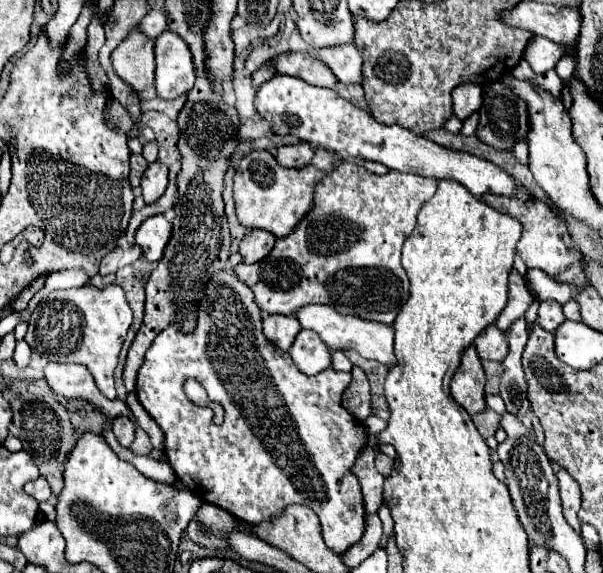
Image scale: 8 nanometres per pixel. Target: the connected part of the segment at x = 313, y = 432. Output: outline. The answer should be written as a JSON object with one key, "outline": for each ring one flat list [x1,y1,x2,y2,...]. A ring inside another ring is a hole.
{"outline":[[220,271,216,273,206,287,206,293,200,301,200,315,198,315,198,327,192,335,184,335,178,331,176,325,170,325,166,331,162,331,154,343,150,345,150,349,144,355,144,363,138,371,138,381,136,381,136,395,138,401,142,403,142,407,150,413,150,417,158,423,158,427,164,433,164,455,170,463,170,467,174,469,176,477,194,493,198,495,202,501,206,503,214,503,222,509,226,509,228,513,232,513,236,519,248,523,248,525,260,525,264,521,272,521,274,517,282,515,284,509,292,503,300,503,300,505,308,505,320,519,320,529,322,529,322,539,324,543,334,551,334,553,344,553,350,545,354,545,362,533,365,526,365,509,362,491,360,491,360,483,356,479,356,475,352,475,352,463,356,463,356,455,360,455,360,451,368,445,368,429,362,421,358,421,350,411,344,409,342,405,342,395,348,389,348,385,352,383,352,375,348,371,334,371,334,369,324,369,322,373,318,373,316,377,308,377,304,373,298,371,298,367,292,363,292,357,282,353,278,347,274,347,262,333,262,315,258,305,254,303,254,295,252,291,248,291,248,287,244,283,240,283,236,279,236,275,232,271],[186,379,196,379,202,383,202,387,206,389,208,397,216,403,220,403,226,411,224,423,222,425,214,425,212,421,212,413,206,407,194,407,192,401,186,399,184,391,182,391,182,383]]}

